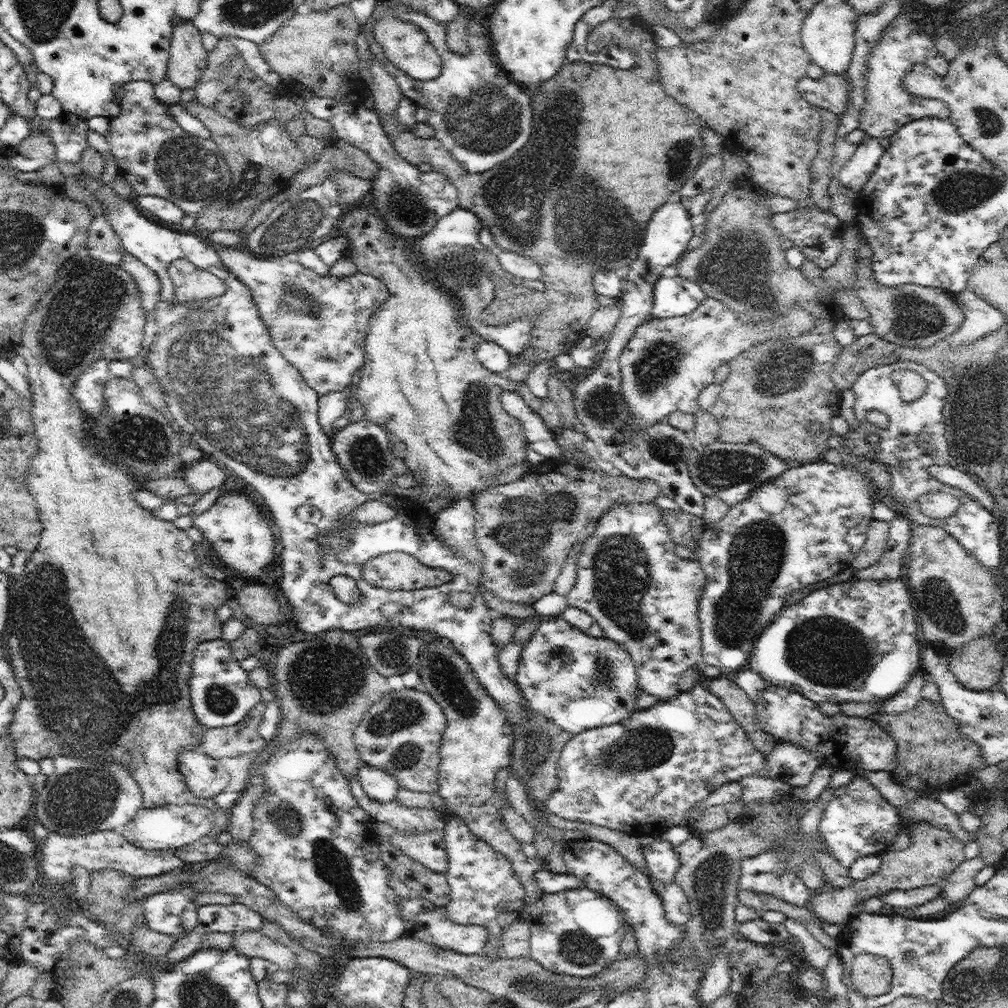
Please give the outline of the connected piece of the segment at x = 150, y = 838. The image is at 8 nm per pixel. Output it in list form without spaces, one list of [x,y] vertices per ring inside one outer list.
[[[169,803],[164,807],[151,809],[142,807],[136,816],[119,831],[128,839],[128,842],[142,849],[174,850],[206,836],[215,824],[214,819],[212,809],[204,803]]]

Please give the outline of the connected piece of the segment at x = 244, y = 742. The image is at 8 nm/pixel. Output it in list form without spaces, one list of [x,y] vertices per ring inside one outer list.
[[[260,701],[240,724],[205,729],[203,741],[198,744],[198,748],[212,758],[232,756],[234,750],[240,750],[242,758],[246,754],[261,752],[265,748],[265,740],[260,736],[258,726],[262,722],[266,705],[266,701]]]

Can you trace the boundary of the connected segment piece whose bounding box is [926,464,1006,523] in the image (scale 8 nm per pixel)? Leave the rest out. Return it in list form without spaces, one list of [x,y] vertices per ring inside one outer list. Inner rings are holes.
[[[932,464],[932,466],[928,466],[926,469],[928,470],[928,475],[937,479],[939,482],[949,485],[950,487],[960,488],[970,497],[974,497],[999,523],[1006,522],[1006,515],[1000,512],[990,492],[988,490],[983,491],[971,480],[967,471],[952,466],[938,466],[937,464]]]

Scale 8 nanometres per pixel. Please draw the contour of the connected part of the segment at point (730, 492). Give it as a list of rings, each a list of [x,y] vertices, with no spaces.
[[[719,439],[714,444],[703,445],[696,443],[695,452],[687,462],[692,482],[705,494],[717,496],[728,504],[736,506],[749,499],[751,490],[763,482],[770,482],[771,478],[784,474],[784,471],[793,465],[762,450],[756,442],[750,444],[731,444],[721,442]]]

